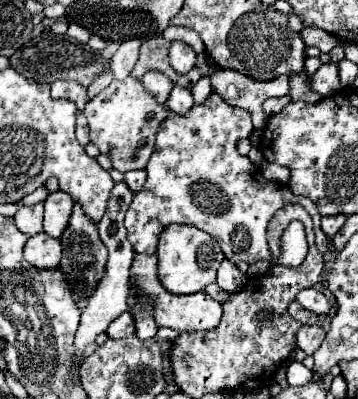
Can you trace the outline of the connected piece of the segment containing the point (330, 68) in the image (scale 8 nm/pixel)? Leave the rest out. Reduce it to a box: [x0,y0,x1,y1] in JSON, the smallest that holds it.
[310,63,340,97]

